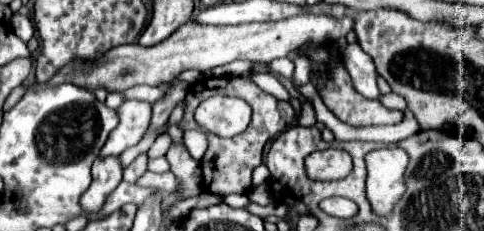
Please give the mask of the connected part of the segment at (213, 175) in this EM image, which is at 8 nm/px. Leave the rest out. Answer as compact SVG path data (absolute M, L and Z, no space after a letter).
M203 77L201 81L197 81L195 85L191 85L185 101L187 101L187 109L185 109L185 115L181 119L181 127L183 129L201 129L197 127L195 119L193 119L193 113L197 109L197 105L213 95L229 95L229 97L241 97L245 99L251 107L253 107L253 119L249 123L249 127L231 137L231 139L225 139L225 137L217 137L213 133L207 133L207 139L209 139L209 147L203 155L203 165L201 165L201 173L203 173L203 183L205 183L205 189L209 193L215 193L215 195L229 195L229 193L247 193L251 189L251 171L261 165L263 161L263 145L273 137L273 135L279 135L281 131L285 131L289 125L293 125L295 121L295 109L289 101L279 101L275 99L273 95L265 93L263 89L259 89L253 81L245 79L245 77Z

